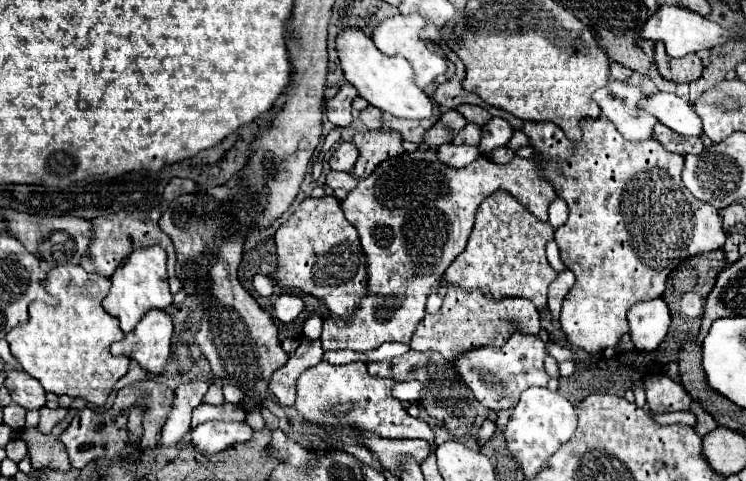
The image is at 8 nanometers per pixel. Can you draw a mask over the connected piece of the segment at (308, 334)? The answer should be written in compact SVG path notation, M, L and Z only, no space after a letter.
M311 315L305 319L303 323L303 337L309 339L309 341L315 341L321 337L321 325L323 325L323 319L319 315Z

